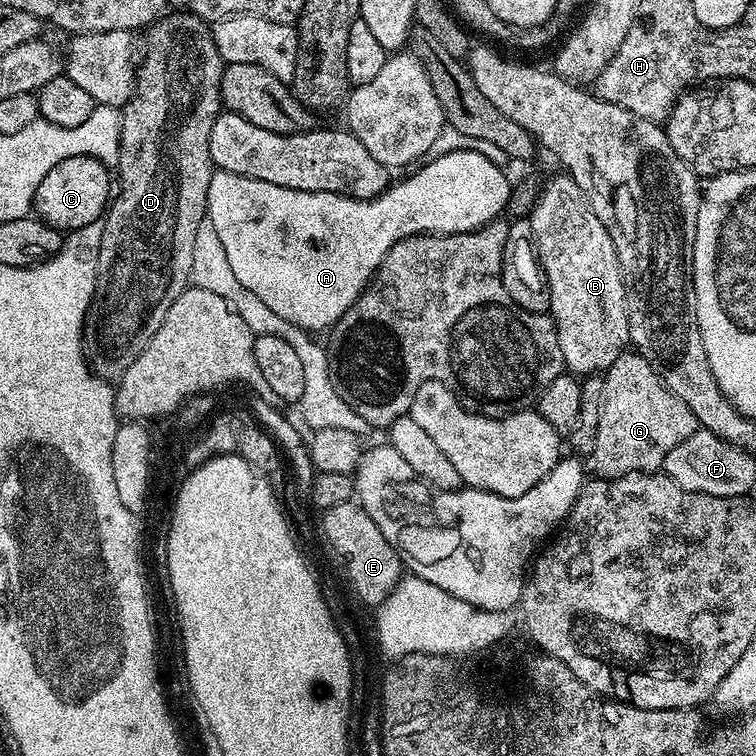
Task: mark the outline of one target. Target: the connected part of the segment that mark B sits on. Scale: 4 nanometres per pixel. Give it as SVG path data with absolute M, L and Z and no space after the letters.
M561 174L556 176L544 188L544 193L537 195L534 200L534 207L530 212L530 223L532 225L532 238L536 255L540 258L540 267L544 269L544 276L548 279L548 289L550 290L550 315L556 329L558 330L558 342L562 346L562 358L564 359L564 367L569 373L579 374L581 377L593 374L603 374L607 372L609 366L614 363L618 357L629 347L628 338L628 290L624 287L624 274L620 270L618 262L618 254L614 242L610 238L610 234L606 230L606 226L602 226L602 222L598 222L598 214L594 214L594 210L588 204L586 194L582 194L582 190L578 190L578 186L572 181L571 176Z

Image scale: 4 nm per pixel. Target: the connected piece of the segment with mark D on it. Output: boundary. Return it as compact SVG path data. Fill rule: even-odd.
M173 10L167 16L161 16L147 29L148 45L143 45L142 59L136 69L136 91L122 109L122 123L120 125L120 194L109 203L106 215L103 217L105 230L102 233L100 252L100 268L97 278L96 293L92 296L92 304L88 308L88 316L84 322L84 347L90 368L99 379L109 382L119 381L126 370L142 354L142 350L154 338L158 326L162 326L162 318L166 318L166 310L174 306L174 302L189 287L192 278L192 263L194 262L194 238L198 234L198 226L206 219L208 211L208 191L210 190L210 178L214 171L214 165L210 158L210 130L214 126L216 117L222 111L220 102L220 83L226 67L224 60L218 54L218 46L212 37L212 28L209 21L193 12Z

